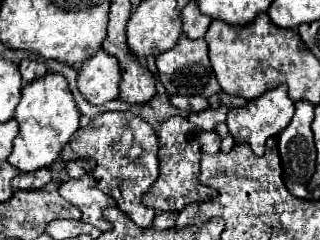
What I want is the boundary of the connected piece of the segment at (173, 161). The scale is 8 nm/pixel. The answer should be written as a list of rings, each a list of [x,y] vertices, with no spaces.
[[[176,115],[176,117],[166,119],[160,125],[158,141],[160,141],[160,151],[158,151],[160,177],[152,183],[148,193],[144,193],[144,197],[142,197],[142,203],[146,207],[152,207],[156,211],[182,211],[188,203],[216,197],[214,189],[204,187],[198,181],[202,153],[218,153],[218,149],[220,149],[220,135],[216,131],[196,133],[196,131],[192,131],[190,123],[184,117]]]

